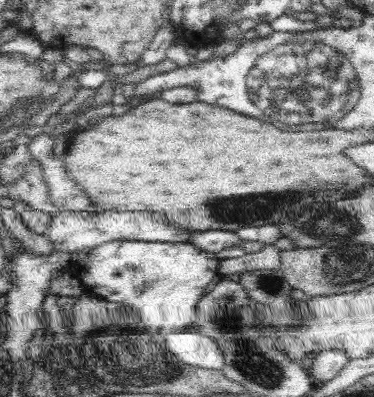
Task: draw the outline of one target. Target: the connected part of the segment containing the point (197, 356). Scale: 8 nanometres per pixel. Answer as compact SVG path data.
M184 329L171 332L163 338L166 348L184 364L208 370L221 370L224 366L224 356L218 348L218 343L197 331Z

